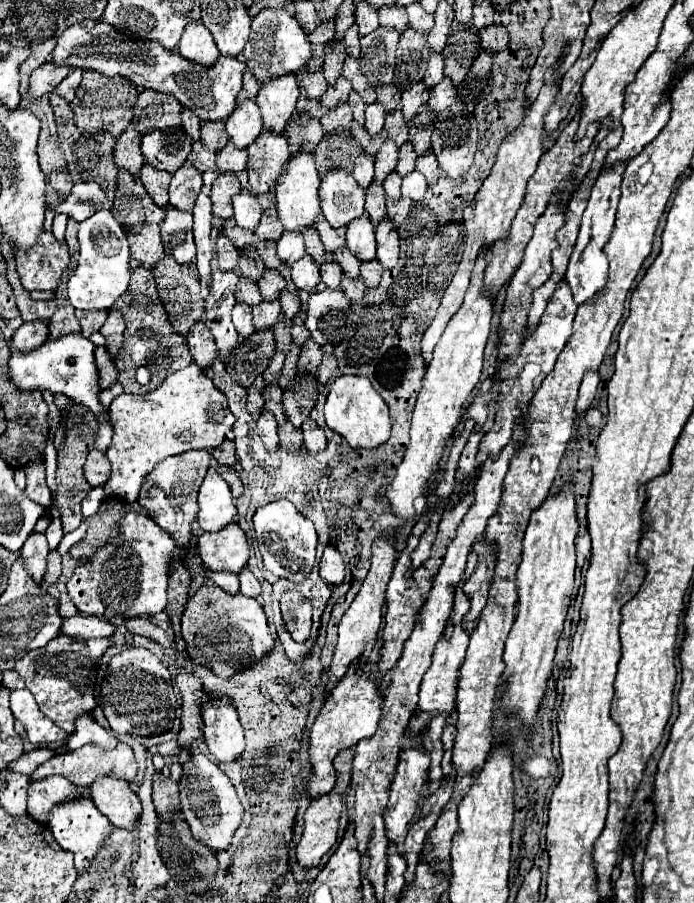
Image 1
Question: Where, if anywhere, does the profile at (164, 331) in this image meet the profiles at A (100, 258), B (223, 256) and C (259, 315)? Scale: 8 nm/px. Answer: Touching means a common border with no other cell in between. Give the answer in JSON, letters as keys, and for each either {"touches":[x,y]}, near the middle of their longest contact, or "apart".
{"A":{"touches":[124,291]},"B":"apart","C":"apart"}

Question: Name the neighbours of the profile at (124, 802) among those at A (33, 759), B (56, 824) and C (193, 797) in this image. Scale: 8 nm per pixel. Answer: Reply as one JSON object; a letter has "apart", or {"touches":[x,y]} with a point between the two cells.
{"A":"apart","B":{"touches":[99,810]},"C":"apart"}

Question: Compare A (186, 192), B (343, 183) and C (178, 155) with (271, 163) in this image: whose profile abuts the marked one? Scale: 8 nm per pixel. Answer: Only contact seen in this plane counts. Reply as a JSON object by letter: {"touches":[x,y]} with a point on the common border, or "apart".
{"A":"apart","B":"apart","C":"apart"}

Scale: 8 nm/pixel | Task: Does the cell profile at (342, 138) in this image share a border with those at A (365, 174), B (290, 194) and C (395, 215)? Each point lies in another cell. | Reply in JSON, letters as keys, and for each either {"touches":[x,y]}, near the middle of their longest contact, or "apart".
{"A":{"touches":[356,159]},"B":{"touches":[316,167]},"C":"apart"}

